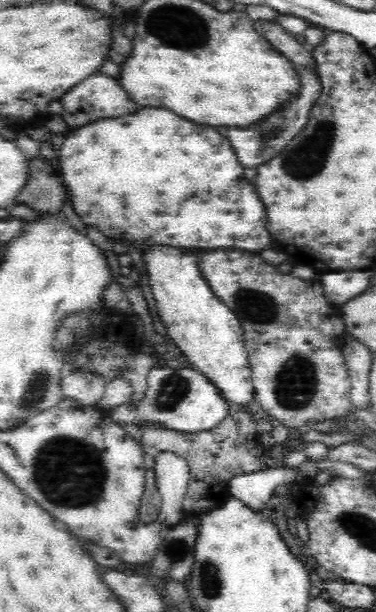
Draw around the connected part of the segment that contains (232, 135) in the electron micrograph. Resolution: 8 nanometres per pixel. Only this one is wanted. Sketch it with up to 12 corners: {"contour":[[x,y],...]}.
{"contour":[[297,68],[301,89],[263,121],[231,127],[237,161],[257,167],[309,123],[320,78]]}

